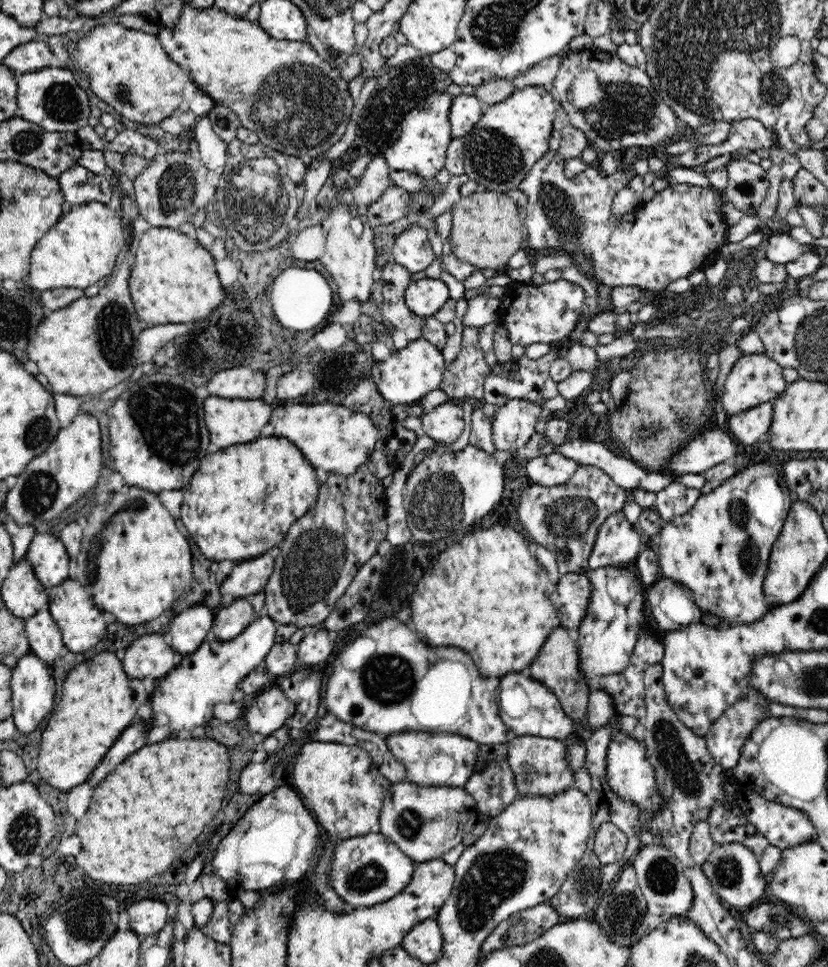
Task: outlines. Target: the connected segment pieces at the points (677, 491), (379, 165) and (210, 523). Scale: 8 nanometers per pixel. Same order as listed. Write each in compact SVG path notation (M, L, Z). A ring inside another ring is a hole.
M676 478L668 486L664 486L664 490L660 490L652 510L660 515L664 523L667 523L672 517L689 512L700 496L699 489L686 487Z
M374 156L359 179L349 186L355 204L368 206L376 202L384 190L392 185L390 171L384 157Z
M256 438L248 444L236 444L232 448L214 452L202 460L200 468L194 472L188 488L184 488L184 502L180 518L188 528L196 546L208 560L250 560L270 548L278 546L288 528L309 513L319 498L320 482L315 467L306 460L304 454L290 444L286 438Z

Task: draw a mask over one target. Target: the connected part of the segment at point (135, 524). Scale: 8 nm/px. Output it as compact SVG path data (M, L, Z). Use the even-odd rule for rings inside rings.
M130 486L126 490L120 489L120 492L111 492L104 504L94 506L90 514L86 514L88 526L84 528L84 538L90 538L108 524L102 530L104 542L89 544L85 571L87 583L82 586L88 586L88 592L98 608L114 614L122 624L130 626L158 618L180 598L184 590L190 588L192 582L192 550L178 532L174 516L160 500L138 512L120 512L130 500L140 498L142 492L144 490L138 490L136 496L136 490Z

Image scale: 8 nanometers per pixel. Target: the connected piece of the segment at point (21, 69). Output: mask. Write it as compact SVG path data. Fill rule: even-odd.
M42 39L27 42L14 48L2 64L6 65L16 76L36 72L50 67L54 54L48 43Z

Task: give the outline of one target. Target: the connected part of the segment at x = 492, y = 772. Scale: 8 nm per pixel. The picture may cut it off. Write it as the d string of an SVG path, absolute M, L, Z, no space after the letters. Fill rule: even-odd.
M506 759L472 774L464 788L475 800L475 811L490 818L498 816L517 797L514 773Z

